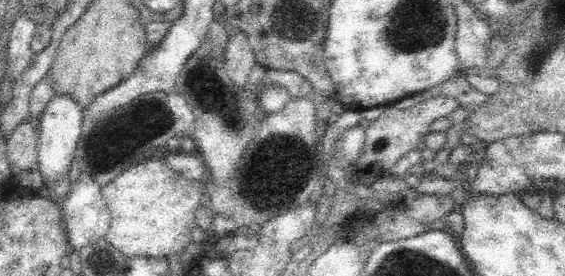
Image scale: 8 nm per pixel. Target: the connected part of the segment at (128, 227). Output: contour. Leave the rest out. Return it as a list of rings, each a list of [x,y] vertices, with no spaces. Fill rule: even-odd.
[[[148,161],[148,163],[138,163],[130,169],[124,169],[114,181],[110,181],[106,187],[102,187],[104,199],[108,201],[108,209],[112,211],[112,225],[109,225],[109,232],[105,240],[114,245],[120,253],[126,257],[154,257],[168,258],[180,255],[187,249],[192,240],[192,229],[197,226],[195,222],[196,210],[204,198],[206,183],[213,177],[206,171],[202,179],[190,181],[174,168],[171,168],[164,161]]]

